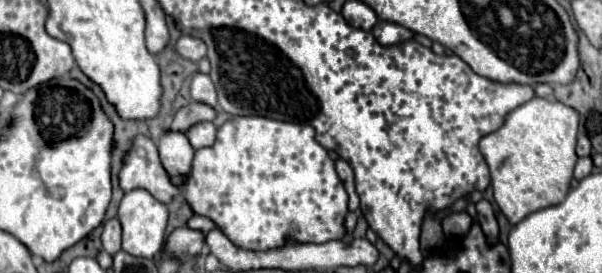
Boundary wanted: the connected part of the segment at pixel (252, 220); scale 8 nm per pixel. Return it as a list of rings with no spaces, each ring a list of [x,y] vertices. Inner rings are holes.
[[[261,115],[233,117],[217,129],[217,139],[211,147],[195,151],[191,171],[181,185],[175,185],[169,179],[159,159],[157,145],[149,137],[139,135],[125,159],[125,167],[119,173],[119,185],[123,191],[145,189],[165,205],[169,205],[173,199],[187,201],[197,215],[209,217],[231,239],[233,245],[249,251],[279,249],[287,243],[287,239],[295,243],[327,243],[333,239],[343,239],[347,233],[343,225],[349,211],[345,187],[343,183],[339,187],[335,163],[331,161],[327,149],[315,141],[315,131],[309,125],[277,121]]]

